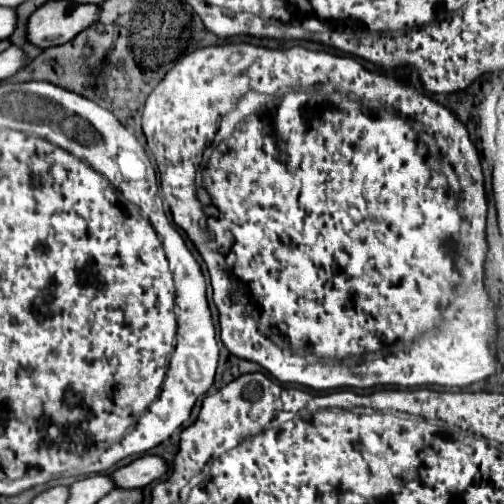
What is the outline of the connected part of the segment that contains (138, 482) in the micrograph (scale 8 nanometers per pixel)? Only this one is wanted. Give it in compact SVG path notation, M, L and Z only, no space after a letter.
M142 456L124 468L112 472L112 480L118 488L144 488L154 480L160 480L168 472L168 462L160 456Z

